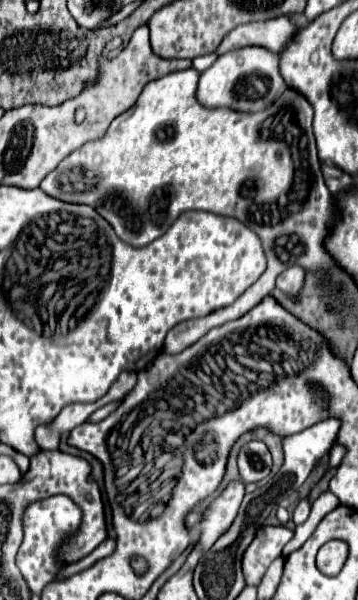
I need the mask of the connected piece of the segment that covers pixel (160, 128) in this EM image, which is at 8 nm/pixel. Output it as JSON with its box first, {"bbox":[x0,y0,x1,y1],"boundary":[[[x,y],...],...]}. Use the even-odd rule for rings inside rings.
{"bbox":[40,69,336,303],"boundary":[[[186,69],[150,81],[134,107],[116,117],[104,137],[86,143],[58,163],[40,183],[42,191],[66,203],[84,203],[94,207],[116,231],[116,235],[132,245],[144,247],[164,235],[168,227],[184,211],[208,211],[234,217],[250,227],[262,241],[268,267],[264,279],[258,279],[248,291],[248,303],[260,303],[272,293],[276,275],[286,267],[300,265],[316,273],[336,267],[334,259],[324,251],[324,239],[336,217],[332,195],[322,179],[316,141],[312,133],[312,107],[292,89],[286,89],[268,111],[244,115],[238,111],[208,111],[196,103],[196,83],[200,73]],[[72,169],[90,173],[72,173]]]}

